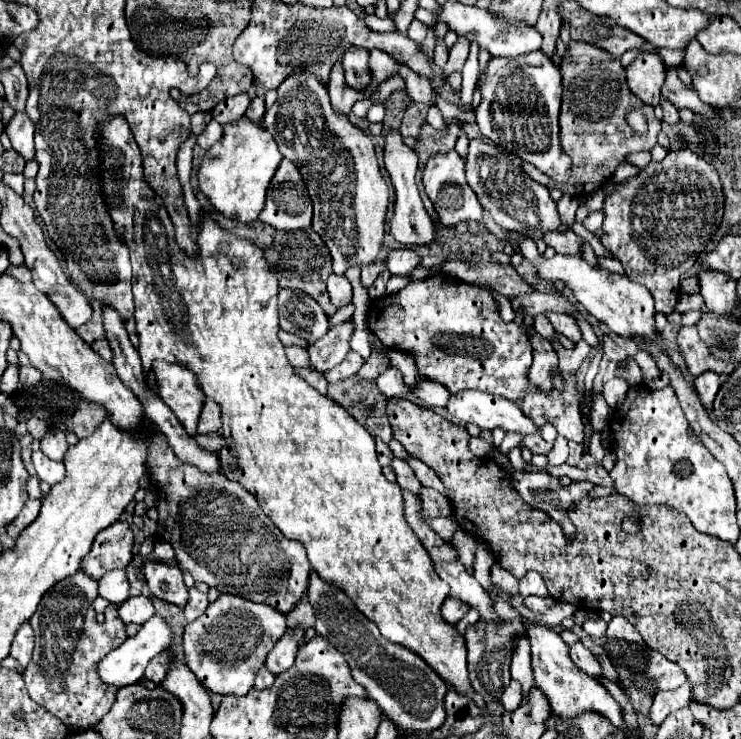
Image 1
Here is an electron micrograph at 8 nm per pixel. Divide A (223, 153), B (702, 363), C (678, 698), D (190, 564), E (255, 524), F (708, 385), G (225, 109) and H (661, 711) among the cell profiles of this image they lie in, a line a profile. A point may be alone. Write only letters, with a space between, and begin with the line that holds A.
A
B
C H
D E
F
G

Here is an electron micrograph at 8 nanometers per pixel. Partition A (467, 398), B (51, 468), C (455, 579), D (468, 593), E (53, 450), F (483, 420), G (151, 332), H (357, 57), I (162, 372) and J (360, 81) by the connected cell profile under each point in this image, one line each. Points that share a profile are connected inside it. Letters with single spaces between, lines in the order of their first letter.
A F
B
C D
E
G
H J
I

